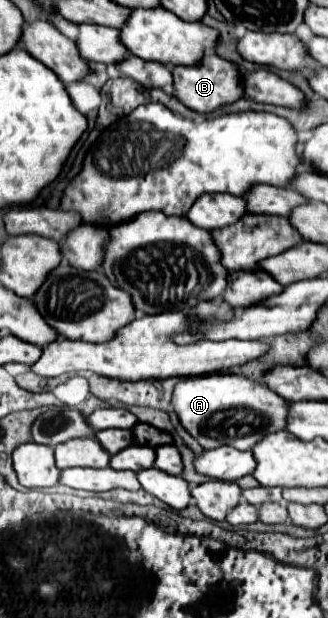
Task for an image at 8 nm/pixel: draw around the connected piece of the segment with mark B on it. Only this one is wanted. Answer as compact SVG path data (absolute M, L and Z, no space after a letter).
M216 53L204 55L198 67L172 67L176 99L182 101L188 109L198 113L212 113L222 105L230 105L244 97L244 87L240 81L240 71L236 63L230 63Z

